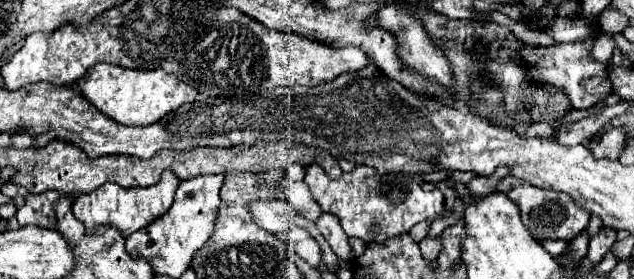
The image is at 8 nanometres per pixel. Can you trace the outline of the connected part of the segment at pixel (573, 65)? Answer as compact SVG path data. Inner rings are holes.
M594 39L578 41L578 43L558 43L554 47L528 47L520 51L520 57L524 57L526 65L530 67L530 75L536 83L550 85L552 91L564 91L570 97L570 103L574 109L586 109L604 97L610 95L610 77L608 67L596 63L590 57Z

